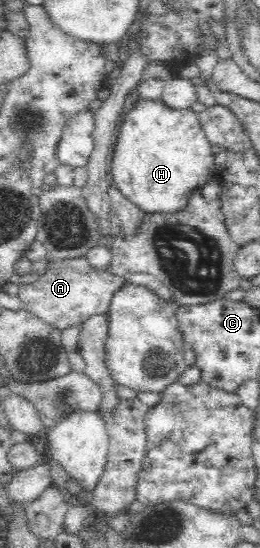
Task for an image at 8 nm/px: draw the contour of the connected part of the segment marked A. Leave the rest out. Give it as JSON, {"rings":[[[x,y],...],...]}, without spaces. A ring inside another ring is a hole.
{"rings":[[[85,256],[47,263],[47,270],[35,281],[20,284],[18,298],[22,308],[57,331],[77,327],[93,315],[105,315],[111,298],[125,283],[124,277],[115,275],[109,268],[95,269]]]}

